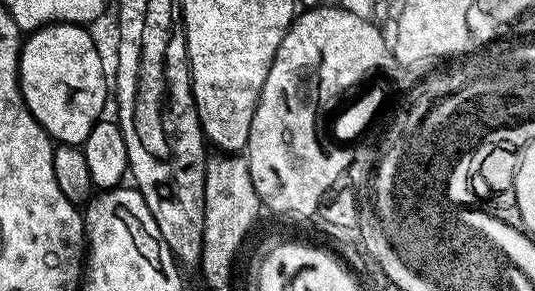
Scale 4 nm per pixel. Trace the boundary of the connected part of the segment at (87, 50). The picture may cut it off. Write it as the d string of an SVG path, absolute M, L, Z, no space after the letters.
M46 24L36 32L28 33L21 46L19 78L21 93L31 110L33 117L43 126L43 130L57 144L84 145L87 134L102 119L105 99L111 96L111 80L105 77L105 64L101 61L101 52L93 41L88 27L80 24Z

